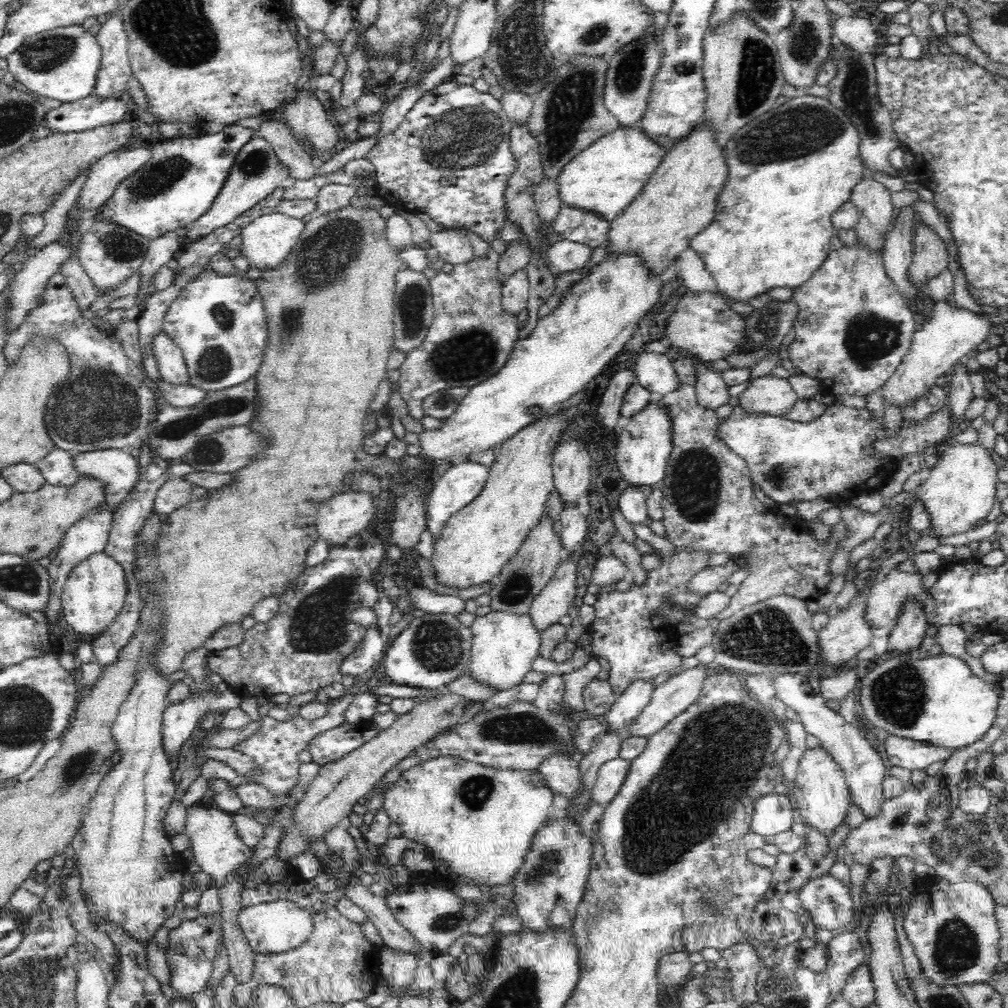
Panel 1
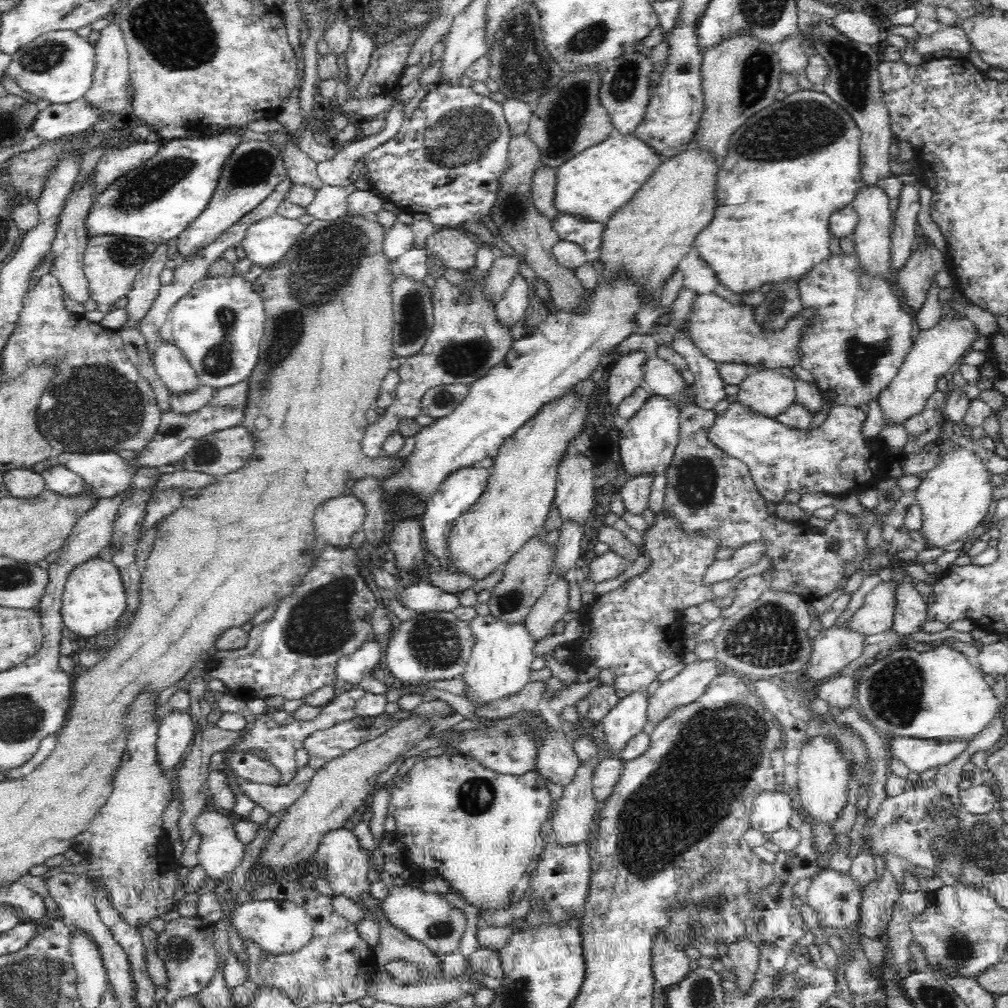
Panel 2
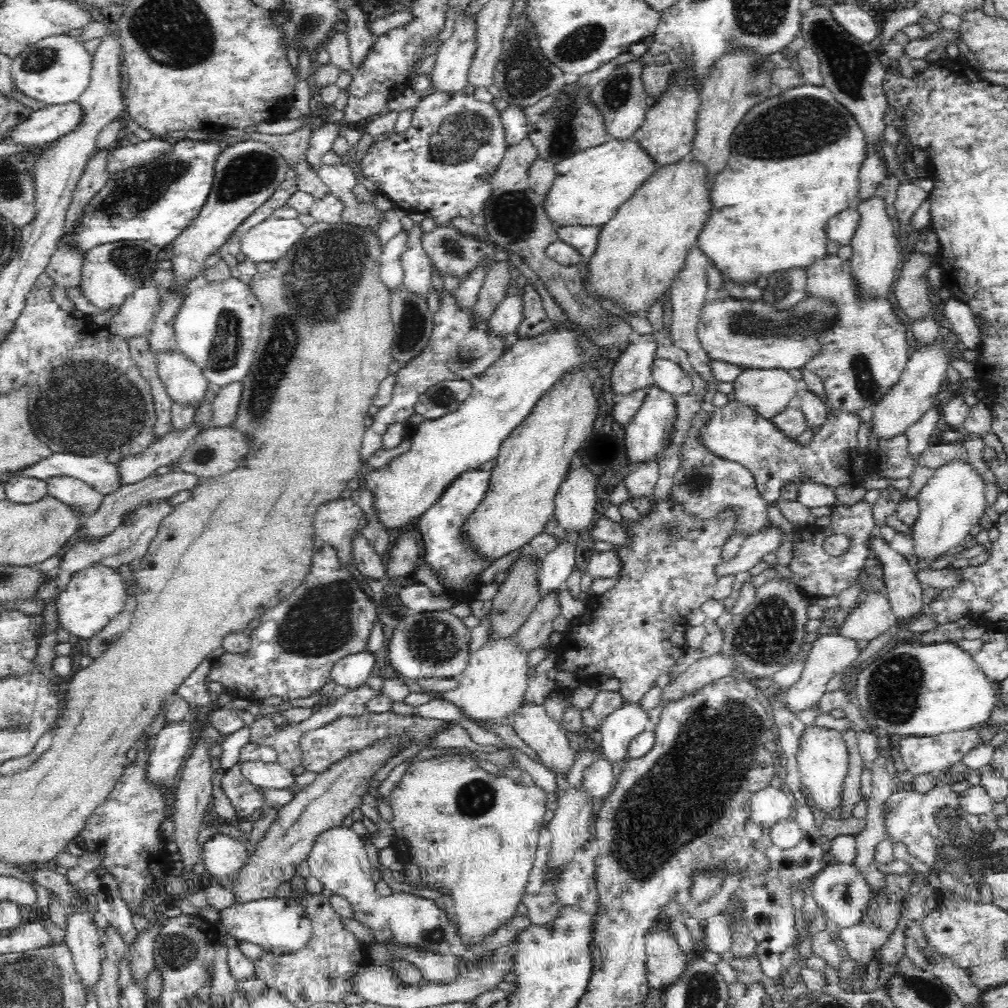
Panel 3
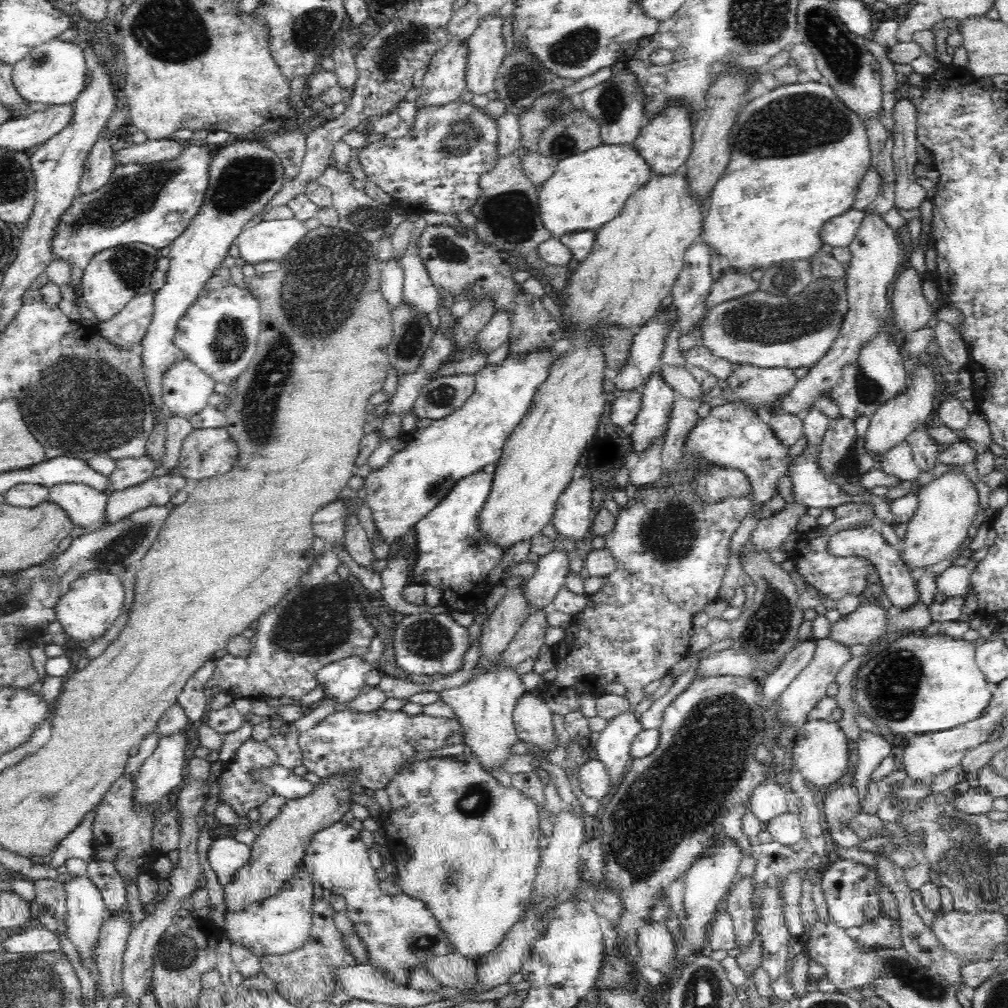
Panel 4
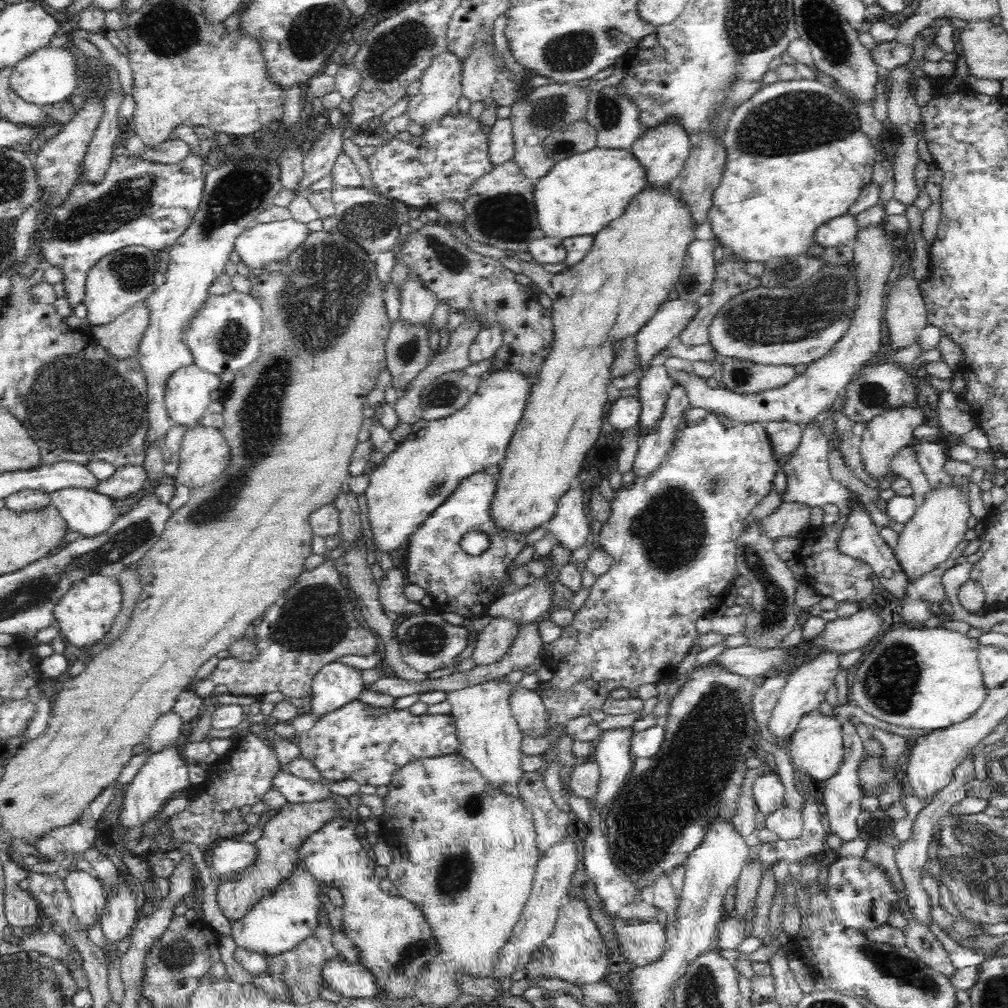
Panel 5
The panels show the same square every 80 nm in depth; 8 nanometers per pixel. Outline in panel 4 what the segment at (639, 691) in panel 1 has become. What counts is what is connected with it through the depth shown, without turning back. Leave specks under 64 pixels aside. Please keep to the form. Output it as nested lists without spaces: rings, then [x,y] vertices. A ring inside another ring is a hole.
[[[634,708],[622,711],[620,714],[607,719],[608,724],[604,726],[597,742],[595,742],[595,752],[598,754],[598,759],[606,764],[609,774],[611,775],[610,786],[617,786],[618,782],[624,778],[624,774],[628,770],[627,766],[631,761],[631,744],[632,741],[642,732],[642,716],[634,712]]]

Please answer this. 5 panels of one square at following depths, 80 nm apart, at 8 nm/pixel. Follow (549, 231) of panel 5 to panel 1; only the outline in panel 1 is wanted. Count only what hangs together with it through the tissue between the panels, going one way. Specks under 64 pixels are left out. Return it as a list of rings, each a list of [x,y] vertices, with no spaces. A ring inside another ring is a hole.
[[[640,121],[631,125],[619,125],[614,130],[600,135],[582,150],[560,172],[557,180],[561,203],[580,206],[602,215],[609,221],[634,202],[648,179],[666,155],[667,148],[651,137]]]

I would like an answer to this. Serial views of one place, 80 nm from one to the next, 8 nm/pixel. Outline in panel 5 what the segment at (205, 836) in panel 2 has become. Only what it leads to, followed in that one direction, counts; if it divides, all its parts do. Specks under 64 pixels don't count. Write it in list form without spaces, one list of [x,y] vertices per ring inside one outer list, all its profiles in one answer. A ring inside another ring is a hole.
[[[218,839],[211,849],[212,870],[221,883],[232,881],[257,857],[252,843],[237,839]]]

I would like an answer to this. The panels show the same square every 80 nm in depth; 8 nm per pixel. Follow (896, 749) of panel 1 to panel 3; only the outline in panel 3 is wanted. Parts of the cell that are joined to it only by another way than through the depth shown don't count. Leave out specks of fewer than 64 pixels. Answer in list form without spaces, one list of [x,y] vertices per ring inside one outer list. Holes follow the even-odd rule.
[[[987,722],[974,730],[932,737],[896,737],[891,744],[897,747],[907,770],[914,775],[939,775],[979,744],[979,732],[986,726]]]

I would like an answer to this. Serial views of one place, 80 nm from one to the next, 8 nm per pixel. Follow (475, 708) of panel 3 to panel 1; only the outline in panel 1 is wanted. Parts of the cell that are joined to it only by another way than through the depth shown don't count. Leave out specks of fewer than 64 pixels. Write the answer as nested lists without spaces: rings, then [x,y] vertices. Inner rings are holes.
[[[491,609],[488,614],[475,619],[469,627],[473,635],[470,675],[494,685],[496,692],[518,684],[530,670],[530,664],[539,654],[538,648],[541,646],[541,632],[532,621],[532,614]]]

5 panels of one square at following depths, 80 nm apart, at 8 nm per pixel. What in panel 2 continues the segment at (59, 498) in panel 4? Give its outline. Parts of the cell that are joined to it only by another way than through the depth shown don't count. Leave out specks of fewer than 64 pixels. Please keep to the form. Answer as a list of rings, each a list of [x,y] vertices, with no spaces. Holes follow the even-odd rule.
[[[58,461],[48,465],[41,473],[45,480],[45,489],[64,496],[76,496],[80,491],[86,490],[84,479],[69,469],[66,463]]]

